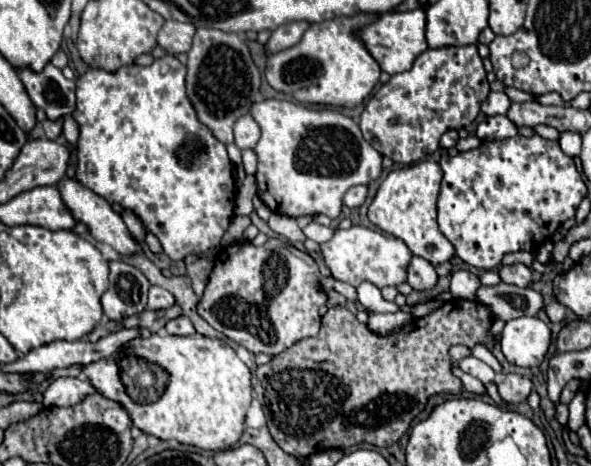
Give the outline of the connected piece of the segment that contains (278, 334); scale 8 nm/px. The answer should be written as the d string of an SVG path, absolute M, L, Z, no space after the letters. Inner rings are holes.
M270 238L264 246L252 246L250 242L238 242L226 246L216 258L214 268L210 272L208 284L204 288L204 296L198 302L198 314L226 338L238 342L246 350L254 354L278 356L288 350L294 342L316 336L320 330L320 306L328 302L328 294L318 290L318 282L322 280L318 264L310 254L304 254L290 246L280 238Z

